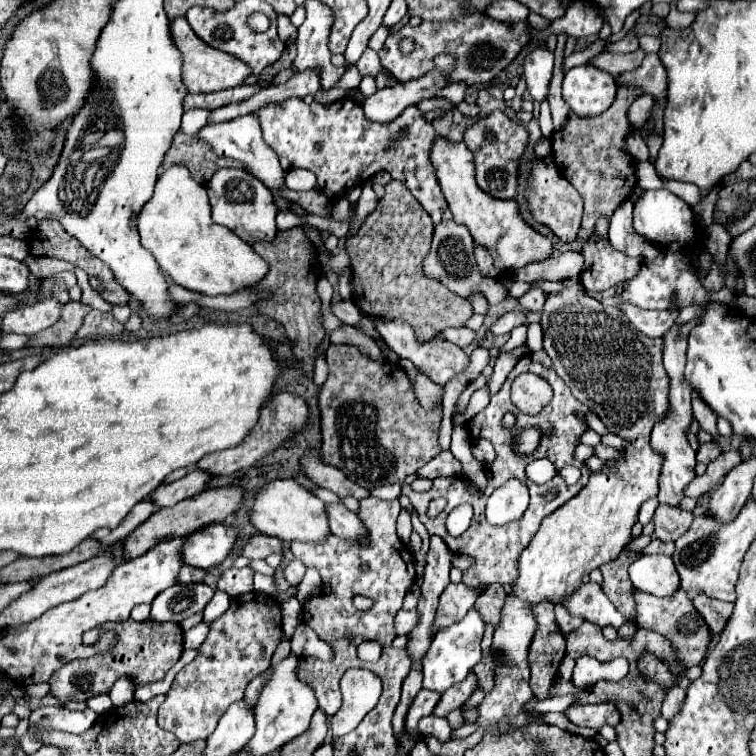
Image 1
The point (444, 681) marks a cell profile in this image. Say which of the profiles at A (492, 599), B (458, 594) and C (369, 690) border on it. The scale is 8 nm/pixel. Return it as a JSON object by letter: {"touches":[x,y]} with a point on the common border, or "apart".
{"A":{"touches":[481,614]},"B":{"touches":[457,620]},"C":"apart"}

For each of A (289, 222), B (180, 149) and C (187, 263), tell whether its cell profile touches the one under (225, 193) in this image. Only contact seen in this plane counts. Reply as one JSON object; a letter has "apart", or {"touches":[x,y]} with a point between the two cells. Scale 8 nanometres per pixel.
{"A":{"touches":[275,220]},"B":{"touches":[223,166]},"C":{"touches":[222,224]}}

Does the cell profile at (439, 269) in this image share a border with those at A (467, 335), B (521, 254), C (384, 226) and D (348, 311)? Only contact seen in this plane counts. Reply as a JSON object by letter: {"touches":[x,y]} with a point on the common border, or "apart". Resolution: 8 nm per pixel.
{"A":"apart","B":{"touches":[466,228]},"C":{"touches":[434,277]},"D":"apart"}

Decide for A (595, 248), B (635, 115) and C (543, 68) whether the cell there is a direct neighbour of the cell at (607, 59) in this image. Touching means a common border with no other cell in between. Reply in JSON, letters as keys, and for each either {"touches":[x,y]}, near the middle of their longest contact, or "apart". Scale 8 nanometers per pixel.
{"A":"apart","B":"apart","C":"apart"}

